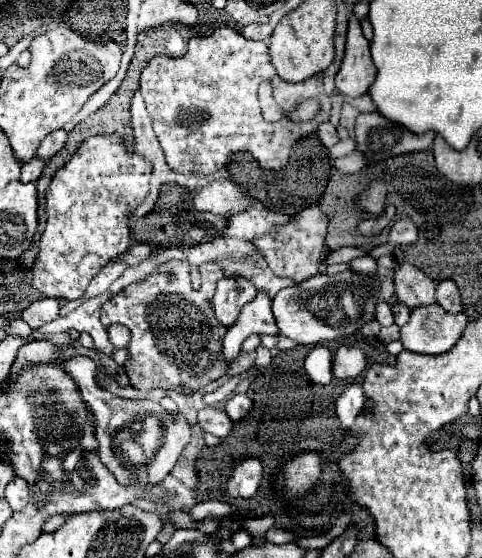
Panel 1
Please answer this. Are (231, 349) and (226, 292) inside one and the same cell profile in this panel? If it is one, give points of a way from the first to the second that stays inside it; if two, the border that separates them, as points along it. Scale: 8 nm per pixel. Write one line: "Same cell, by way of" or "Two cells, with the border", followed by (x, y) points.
Two cells, with the border (228, 328), (232, 327), (238, 321), (240, 312), (243, 310), (243, 307), (247, 303), (250, 303), (253, 299), (255, 299), (258, 293)

